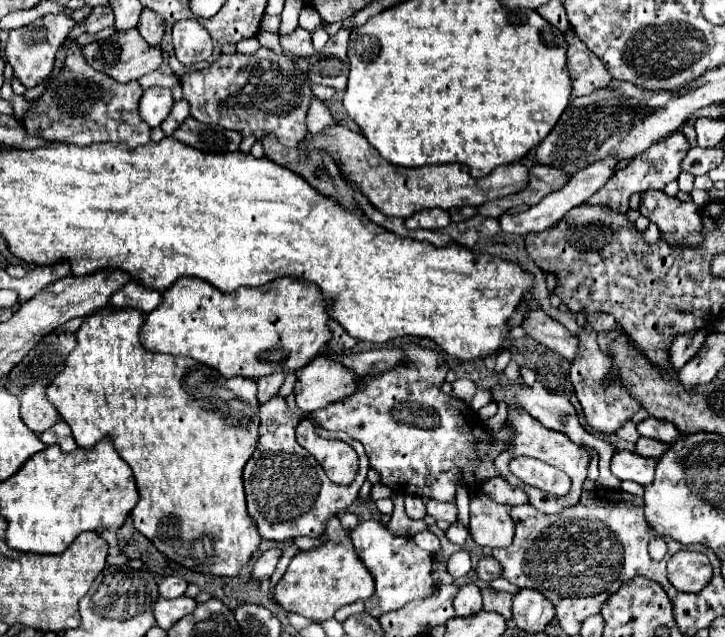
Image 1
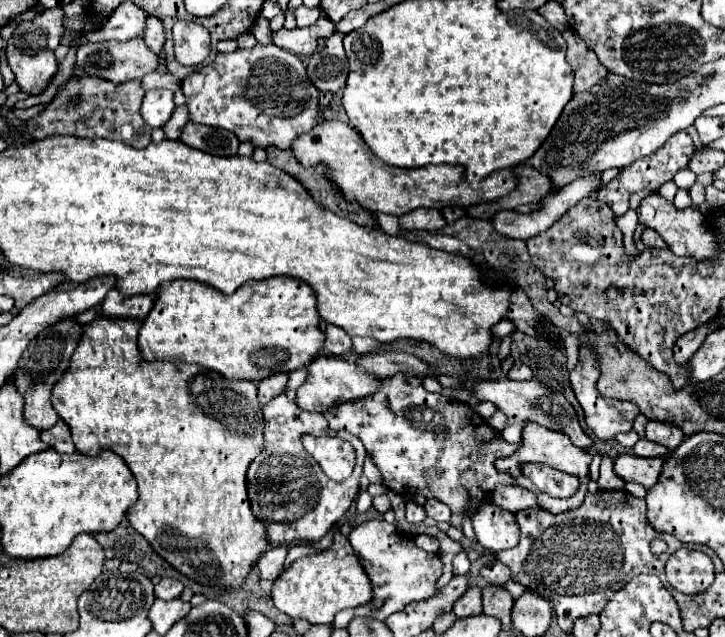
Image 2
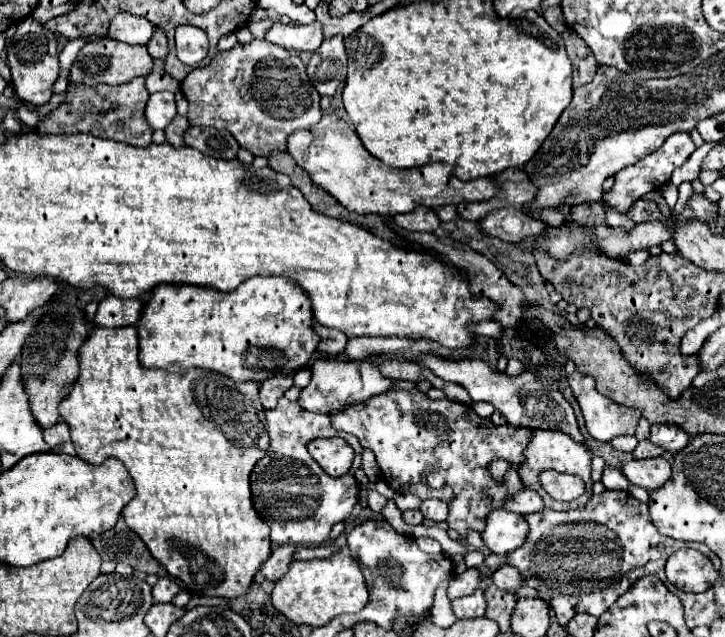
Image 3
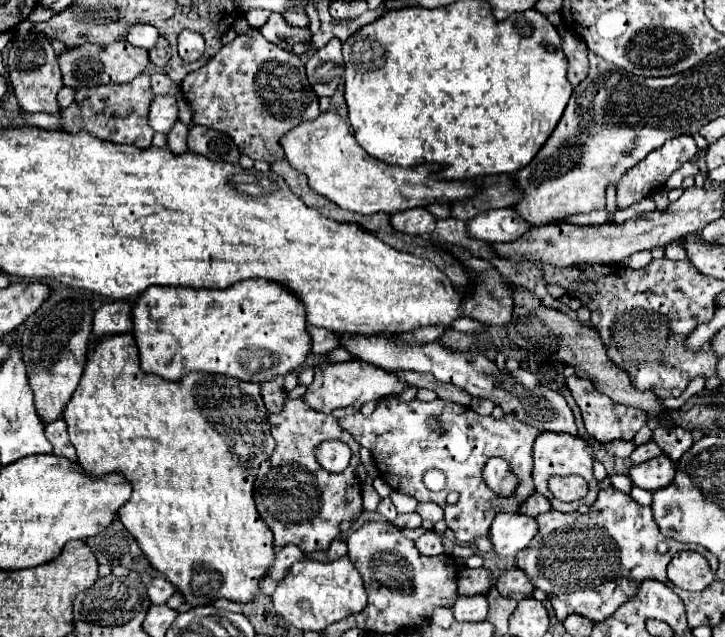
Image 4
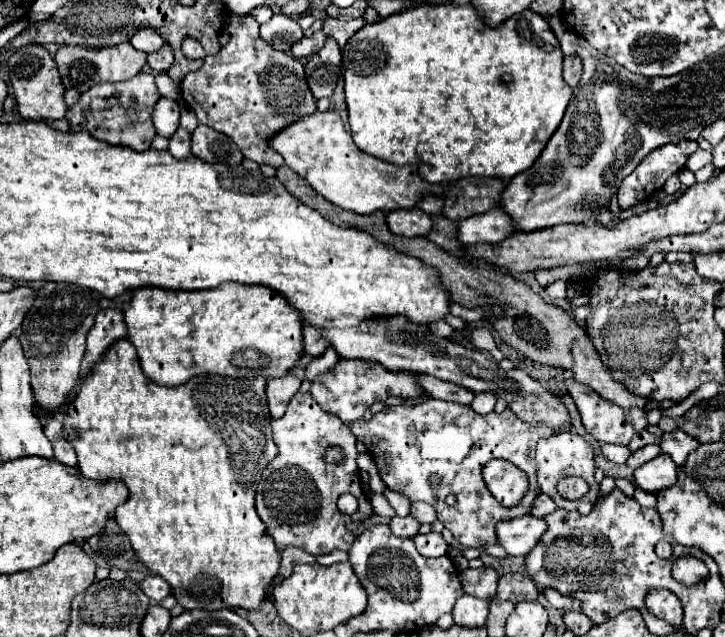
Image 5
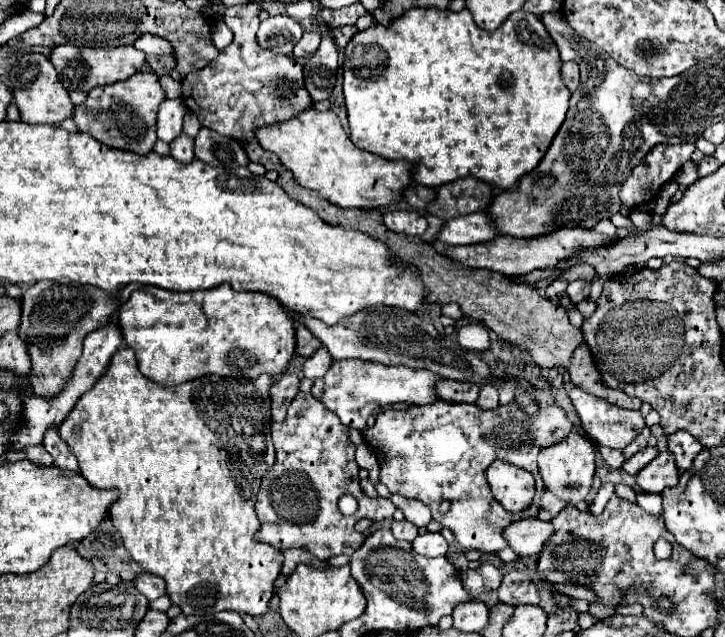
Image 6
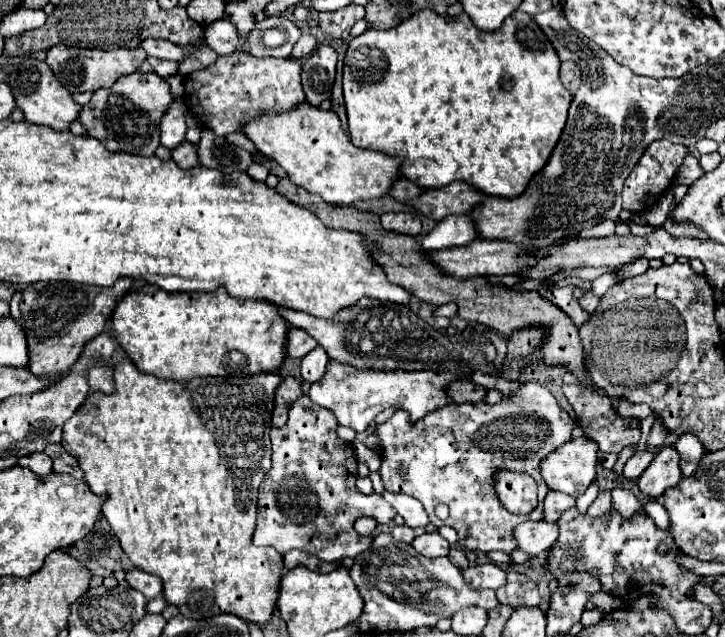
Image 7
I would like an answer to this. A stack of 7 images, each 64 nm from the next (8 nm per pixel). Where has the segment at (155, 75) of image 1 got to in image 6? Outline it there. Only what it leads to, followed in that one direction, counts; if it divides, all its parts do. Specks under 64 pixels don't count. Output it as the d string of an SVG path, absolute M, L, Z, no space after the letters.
M162 76L160 82L164 84L164 90L166 90L166 96L168 96L168 98L180 98L182 86L180 86L178 80L174 80L172 76Z

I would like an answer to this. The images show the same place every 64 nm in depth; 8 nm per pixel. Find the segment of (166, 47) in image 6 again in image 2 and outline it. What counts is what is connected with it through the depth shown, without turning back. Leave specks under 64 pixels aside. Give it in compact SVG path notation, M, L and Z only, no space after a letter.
M124 2L124 4L120 4L120 8L116 8L112 18L108 18L108 22L100 30L84 34L84 38L88 42L102 42L102 40L126 42L126 40L142 38L144 30L146 30L144 12L140 12L140 8Z

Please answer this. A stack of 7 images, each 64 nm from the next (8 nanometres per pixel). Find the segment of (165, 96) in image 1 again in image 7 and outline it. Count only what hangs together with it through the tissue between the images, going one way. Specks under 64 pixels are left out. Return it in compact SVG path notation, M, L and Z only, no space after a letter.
M176 100L172 104L172 108L164 114L160 130L162 130L162 146L166 146L168 150L174 150L180 146L180 142L184 142L184 136L186 136L186 104L182 100Z

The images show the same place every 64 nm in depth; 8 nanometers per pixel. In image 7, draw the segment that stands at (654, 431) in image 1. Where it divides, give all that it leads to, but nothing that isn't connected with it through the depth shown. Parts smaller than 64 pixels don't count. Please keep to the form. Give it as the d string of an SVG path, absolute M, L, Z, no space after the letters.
M696 436L678 438L674 448L680 452L680 458L682 458L680 466L682 466L684 476L692 476L698 470L698 464L702 456L706 454L706 448L700 444L700 440L696 440Z

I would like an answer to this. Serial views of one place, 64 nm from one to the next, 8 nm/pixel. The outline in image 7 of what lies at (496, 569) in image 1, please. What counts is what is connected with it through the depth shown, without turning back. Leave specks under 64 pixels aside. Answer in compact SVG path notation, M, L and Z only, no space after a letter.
M516 570L508 572L508 582L496 592L496 596L500 604L508 604L512 608L540 606L540 594L538 594L536 582L532 582L528 576Z

